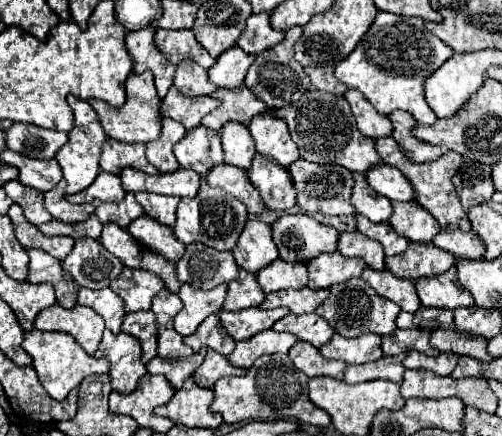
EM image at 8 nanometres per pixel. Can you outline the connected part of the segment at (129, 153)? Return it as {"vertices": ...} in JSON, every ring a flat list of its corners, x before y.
{"vertices":[[107,139,101,149,101,169,107,173,119,175,127,167,139,169,149,175,157,173,157,169,145,157,145,145,139,145,139,143,131,145,131,143]]}

